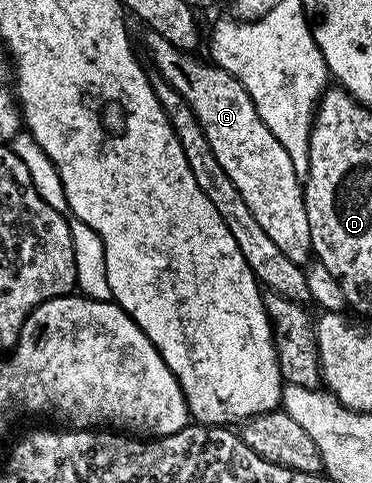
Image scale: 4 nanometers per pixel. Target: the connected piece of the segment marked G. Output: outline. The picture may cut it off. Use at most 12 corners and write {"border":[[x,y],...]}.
{"border":[[148,30],[254,220],[313,257],[304,187],[233,74]]}

